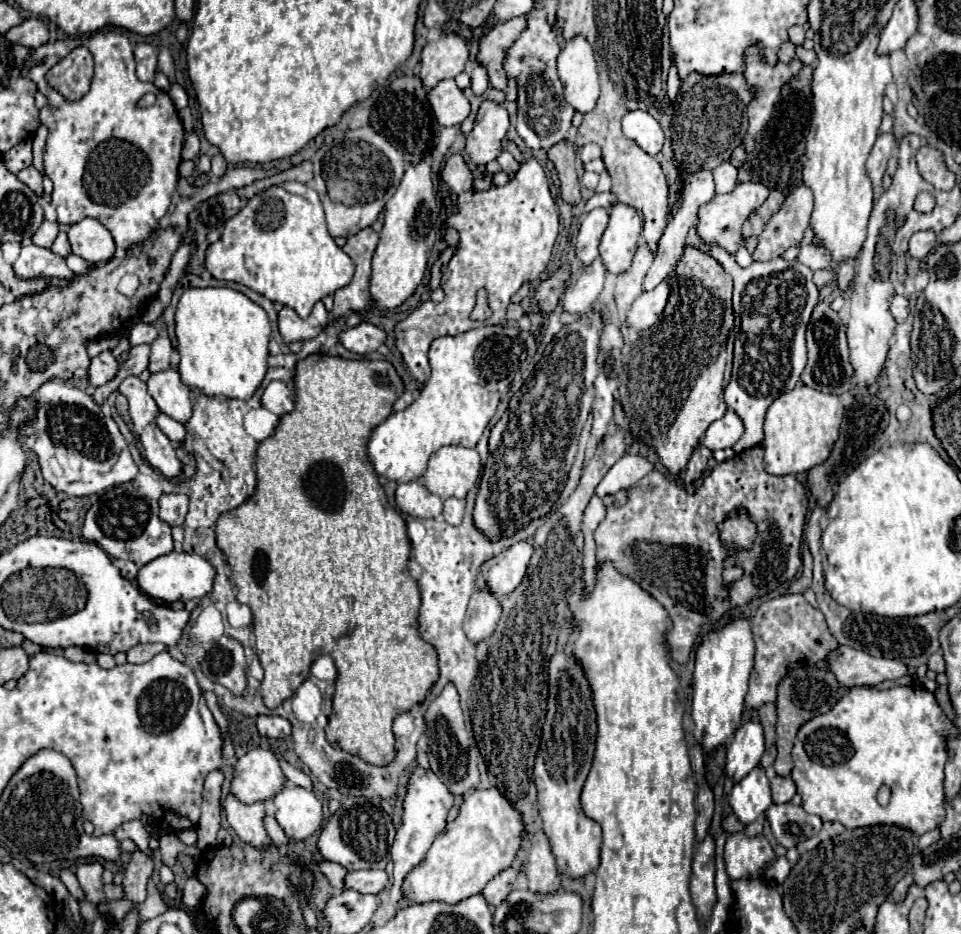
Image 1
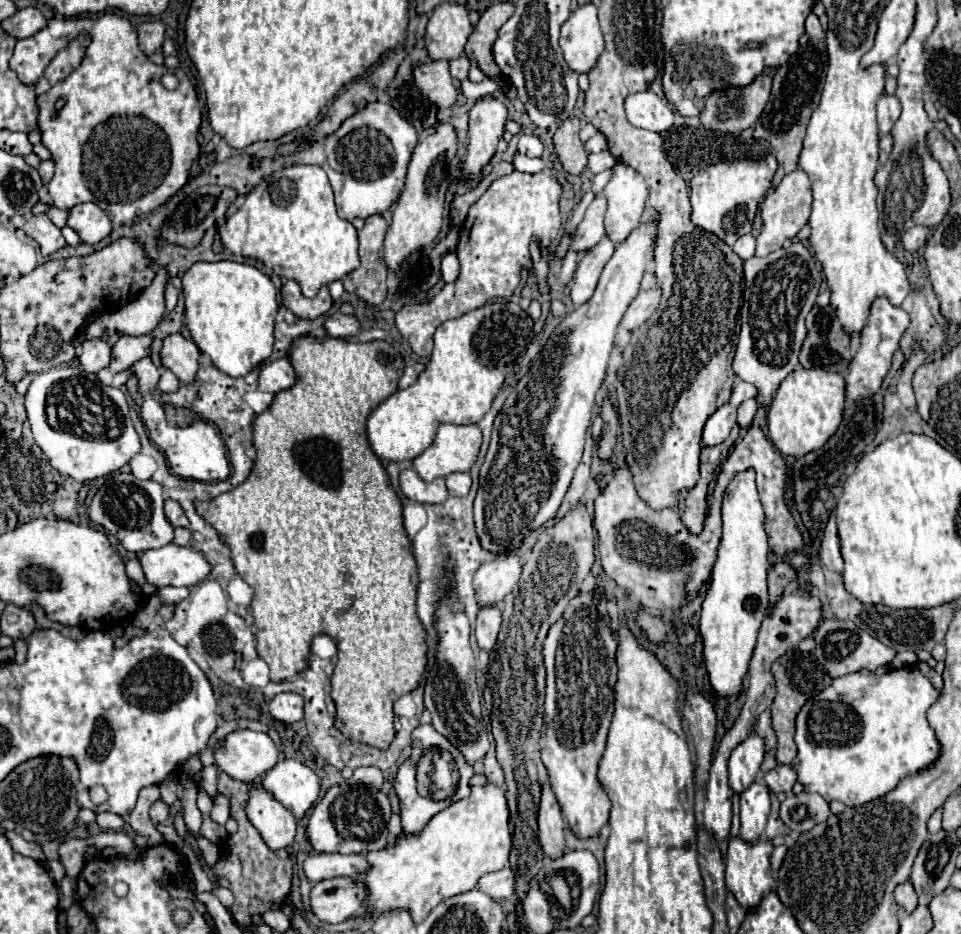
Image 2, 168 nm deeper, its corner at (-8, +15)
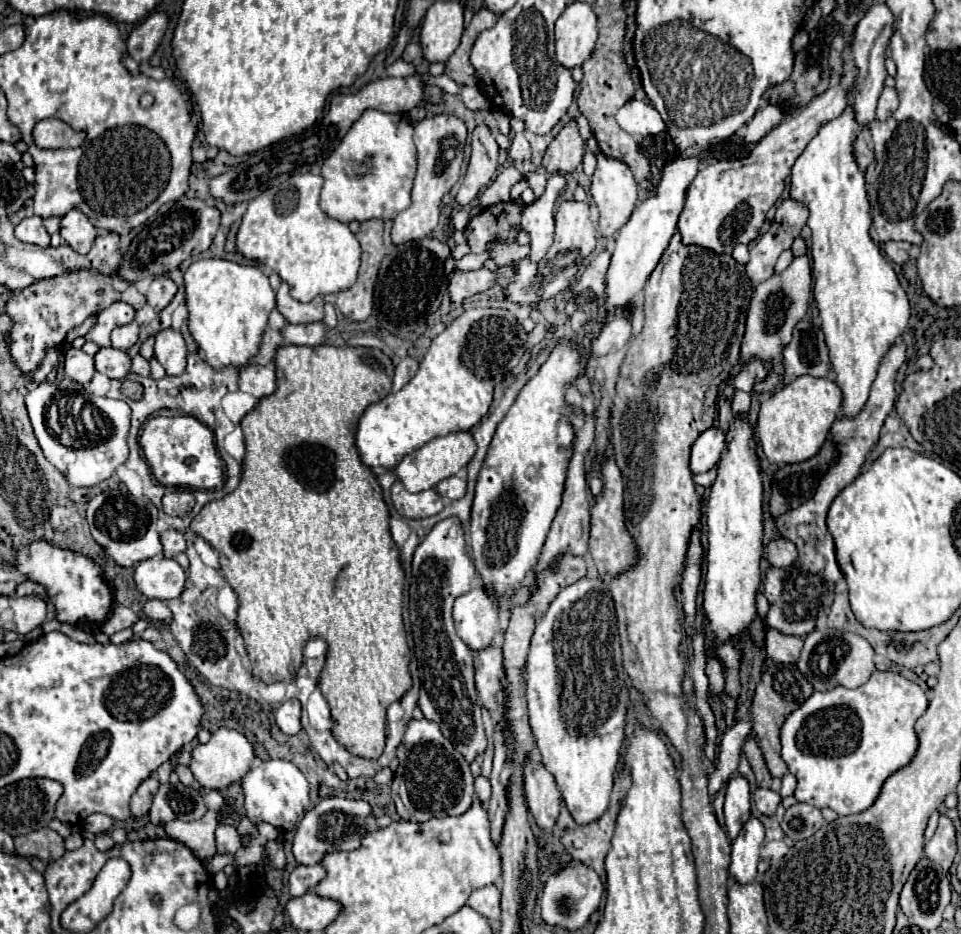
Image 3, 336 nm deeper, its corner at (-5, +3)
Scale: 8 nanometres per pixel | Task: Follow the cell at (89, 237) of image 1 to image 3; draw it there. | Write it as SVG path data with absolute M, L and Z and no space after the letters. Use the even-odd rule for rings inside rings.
M71 210L61 218L61 238L79 254L89 252L93 240L97 238L97 228L89 222L89 218L81 210Z

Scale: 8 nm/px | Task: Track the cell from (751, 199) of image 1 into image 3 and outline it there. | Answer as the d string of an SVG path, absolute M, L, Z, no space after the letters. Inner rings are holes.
M849 68L841 76L837 86L831 86L807 108L775 126L747 158L723 160L699 170L699 174L687 188L685 208L677 224L683 236L683 244L697 244L713 252L731 254L737 244L749 244L751 240L755 240L769 208L783 192L783 182L789 176L791 166L795 164L807 142L817 134L821 124L841 116L841 112L845 110L855 76L857 68Z

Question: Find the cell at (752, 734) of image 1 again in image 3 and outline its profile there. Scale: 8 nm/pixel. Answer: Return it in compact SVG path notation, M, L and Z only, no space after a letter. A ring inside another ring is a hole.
M741 774L733 776L725 788L725 828L731 840L739 834L751 814L749 780Z

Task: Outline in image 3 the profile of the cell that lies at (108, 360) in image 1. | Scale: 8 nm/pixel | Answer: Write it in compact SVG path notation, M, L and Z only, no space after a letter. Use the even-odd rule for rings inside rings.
M69 348L69 352L65 354L65 376L69 376L79 384L87 384L91 382L93 374L95 374L93 356L85 354L83 350Z

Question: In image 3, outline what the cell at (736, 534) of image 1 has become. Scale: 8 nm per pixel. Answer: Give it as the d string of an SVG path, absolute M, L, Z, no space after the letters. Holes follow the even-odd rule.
M735 418L731 430L727 432L727 450L719 460L719 474L711 486L711 496L707 502L707 576L703 590L703 614L707 616L707 630L711 632L717 644L729 644L747 632L749 624L757 618L755 598L761 586L759 562L763 556L763 486L761 486L761 468L755 454L755 442L751 426L745 418Z

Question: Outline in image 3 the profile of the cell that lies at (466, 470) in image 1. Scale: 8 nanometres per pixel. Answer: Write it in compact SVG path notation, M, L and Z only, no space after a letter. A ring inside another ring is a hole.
M455 432L455 434L447 434L447 436L439 436L433 438L431 442L427 442L425 446L421 446L419 450L415 450L413 454L405 456L399 464L397 464L397 474L401 478L401 482L405 484L405 488L409 492L423 492L429 488L435 488L441 480L455 476L463 466L469 464L469 460L473 458L477 450L477 444L471 436L471 432Z

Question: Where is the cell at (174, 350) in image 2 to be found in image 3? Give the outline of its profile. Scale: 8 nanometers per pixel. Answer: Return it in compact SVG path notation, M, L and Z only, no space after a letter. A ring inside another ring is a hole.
M163 330L155 336L155 358L165 368L169 376L179 376L185 372L187 348L185 340L177 330Z

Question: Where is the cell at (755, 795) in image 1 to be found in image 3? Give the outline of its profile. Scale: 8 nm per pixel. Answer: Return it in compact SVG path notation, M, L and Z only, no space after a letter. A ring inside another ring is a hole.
M751 814L751 818L745 822L745 828L741 828L739 836L733 840L731 866L729 866L731 878L739 880L741 884L755 880L763 838L765 838L765 826L757 816Z

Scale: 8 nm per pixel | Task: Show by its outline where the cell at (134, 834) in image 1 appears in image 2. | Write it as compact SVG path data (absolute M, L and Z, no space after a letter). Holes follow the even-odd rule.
M160 798L160 800L156 800L156 802L152 804L152 808L150 808L150 818L152 818L154 822L164 824L164 822L170 818L170 812L172 812L172 806L168 806L168 804Z

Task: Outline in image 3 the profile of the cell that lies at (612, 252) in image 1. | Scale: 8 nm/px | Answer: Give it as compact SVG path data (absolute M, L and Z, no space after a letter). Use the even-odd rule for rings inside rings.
M597 154L597 170L591 178L591 196L601 214L599 216L601 236L615 236L625 226L625 220L629 220L629 216L633 214L633 208L637 206L637 182L629 166L621 160Z

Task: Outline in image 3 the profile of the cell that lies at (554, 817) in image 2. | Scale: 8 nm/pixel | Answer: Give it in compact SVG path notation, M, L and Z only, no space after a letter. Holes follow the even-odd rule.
M529 756L523 764L523 780L525 798L531 814L535 816L537 826L543 834L553 834L561 810L561 794L555 786L553 776L535 756Z

